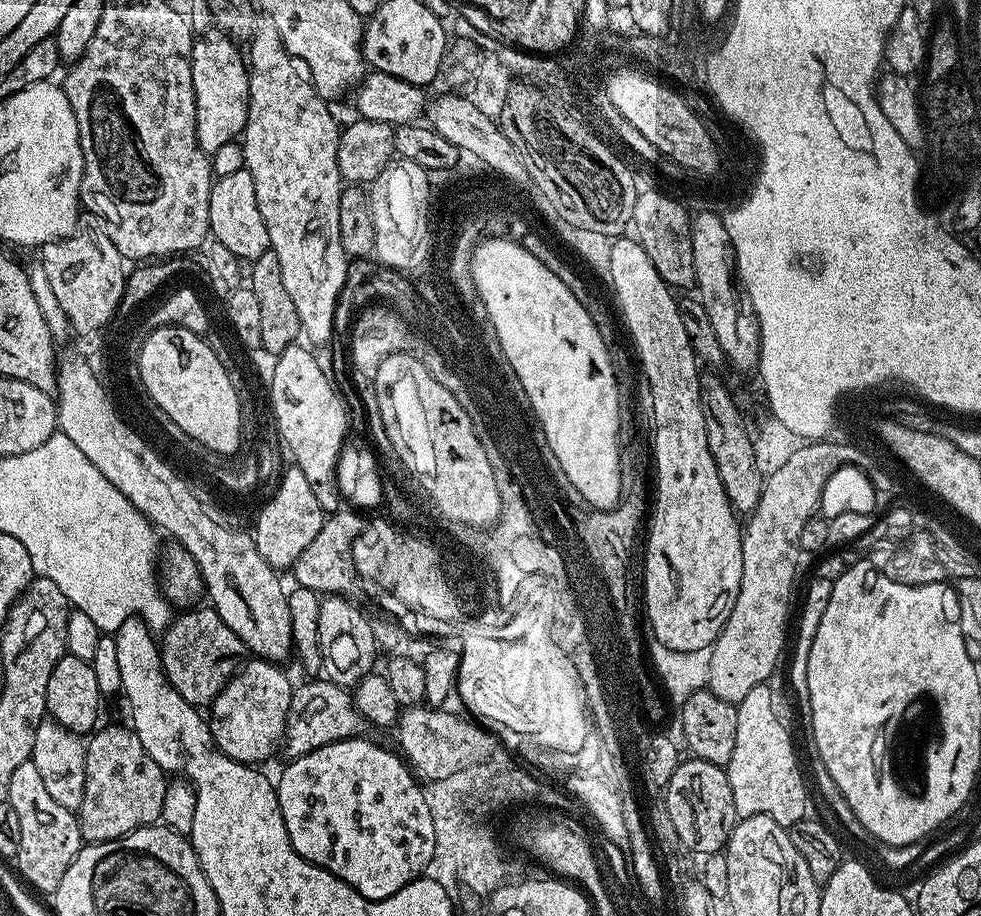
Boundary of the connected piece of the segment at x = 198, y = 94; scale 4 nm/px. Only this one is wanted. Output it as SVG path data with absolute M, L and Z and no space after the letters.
M209 30L203 34L197 35L192 42L192 77L194 78L194 102L196 103L196 137L198 138L198 146L203 152L209 154L218 150L218 146L226 146L226 142L231 140L239 141L244 135L244 127L246 126L246 118L248 117L248 65L246 56L243 51L238 49L237 41L231 40L229 36L224 35L219 30Z

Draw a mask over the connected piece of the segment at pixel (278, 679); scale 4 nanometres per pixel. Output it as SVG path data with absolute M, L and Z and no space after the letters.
M249 659L212 701L208 729L222 754L256 766L283 741L294 684L280 668L283 667L271 660Z

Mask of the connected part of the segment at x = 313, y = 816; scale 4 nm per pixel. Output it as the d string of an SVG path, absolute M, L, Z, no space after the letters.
M357 738L330 742L320 749L306 753L288 762L281 774L280 780L275 781L276 793L278 794L278 806L282 810L282 818L286 822L286 830L290 834L292 849L304 860L309 860L314 866L342 878L342 882L349 884L358 894L362 894L366 899L381 900L390 898L402 886L406 886L410 881L417 879L421 874L427 873L428 863L433 863L436 855L436 835L434 834L434 818L430 806L424 797L424 789L421 781L414 775L413 769L395 751L391 752L388 748L383 748L380 744L375 744L369 738Z

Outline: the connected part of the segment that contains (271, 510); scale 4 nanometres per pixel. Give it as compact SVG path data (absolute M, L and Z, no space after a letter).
M289 472L284 487L280 489L280 496L277 496L267 510L262 510L254 520L254 539L258 546L258 554L262 554L262 558L266 558L268 565L274 569L291 569L298 554L302 554L302 550L306 550L306 546L314 542L318 530L322 530L325 521L326 513L313 499L303 476L300 472Z

